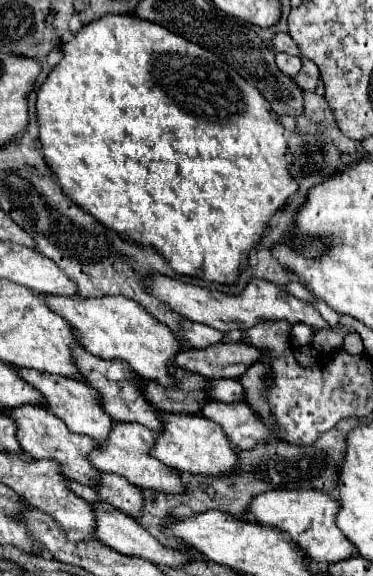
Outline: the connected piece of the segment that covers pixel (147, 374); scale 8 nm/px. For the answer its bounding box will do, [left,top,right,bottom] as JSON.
[40,295,182,385]

